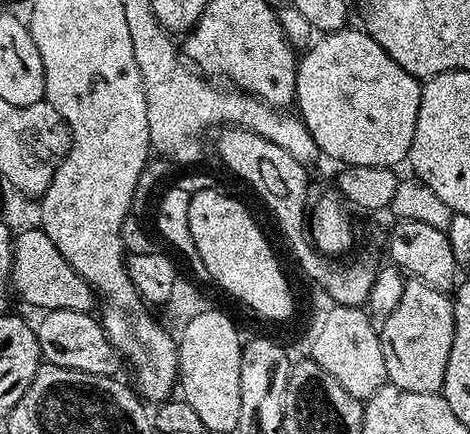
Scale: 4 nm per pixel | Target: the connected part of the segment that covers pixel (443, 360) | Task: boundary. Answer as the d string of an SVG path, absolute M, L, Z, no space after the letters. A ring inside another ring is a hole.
M395 265L388 266L376 272L369 302L371 317L378 325L388 382L407 392L438 394L454 340L453 302L446 292L406 275Z

